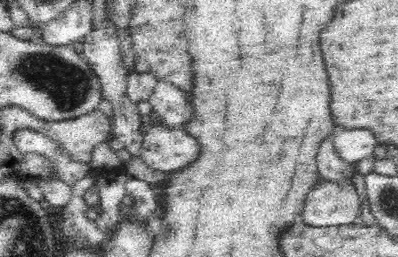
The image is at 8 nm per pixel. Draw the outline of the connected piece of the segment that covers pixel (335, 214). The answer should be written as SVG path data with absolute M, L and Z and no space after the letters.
M371 155L367 156L367 158L363 158L360 162L347 163L345 174L341 182L319 178L306 194L306 201L297 216L298 220L296 220L296 222L305 223L315 228L359 224L361 220L359 215L361 214L363 202L361 202L361 198L359 198L359 193L357 193L357 187L355 186L353 178L357 174L364 177L370 172L373 172L375 162L375 156Z

